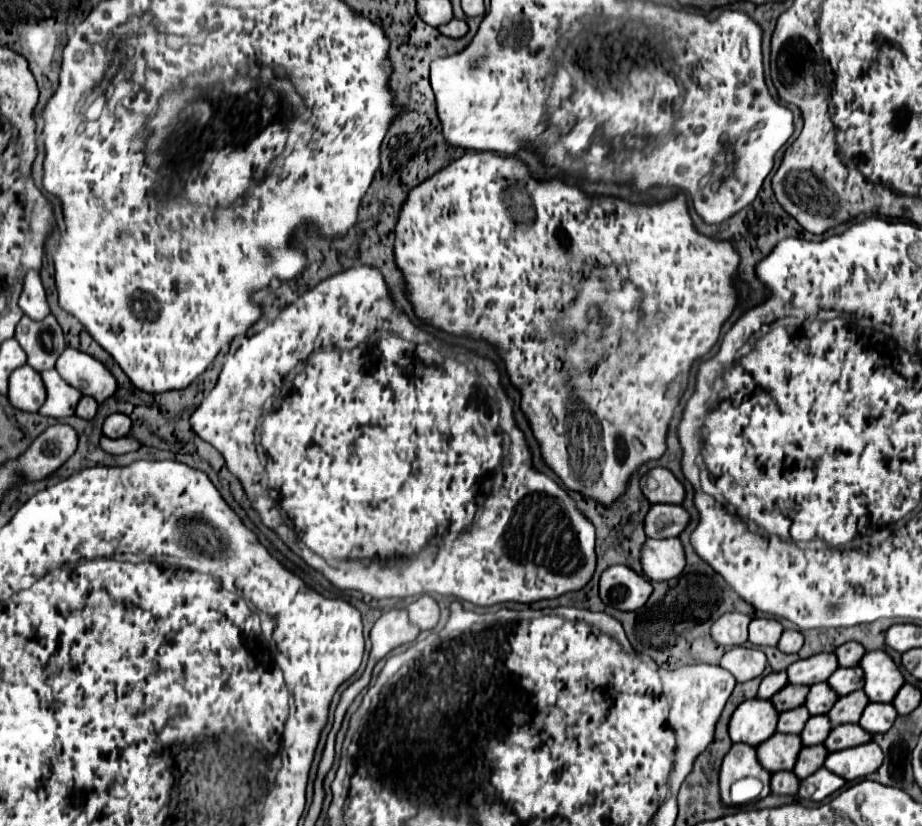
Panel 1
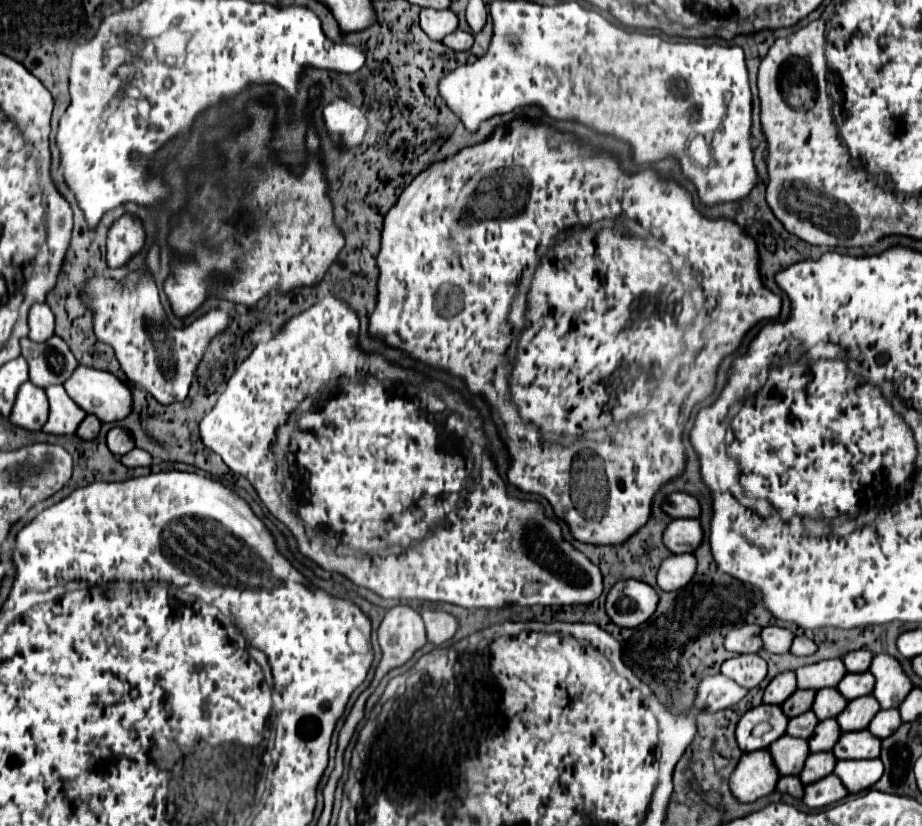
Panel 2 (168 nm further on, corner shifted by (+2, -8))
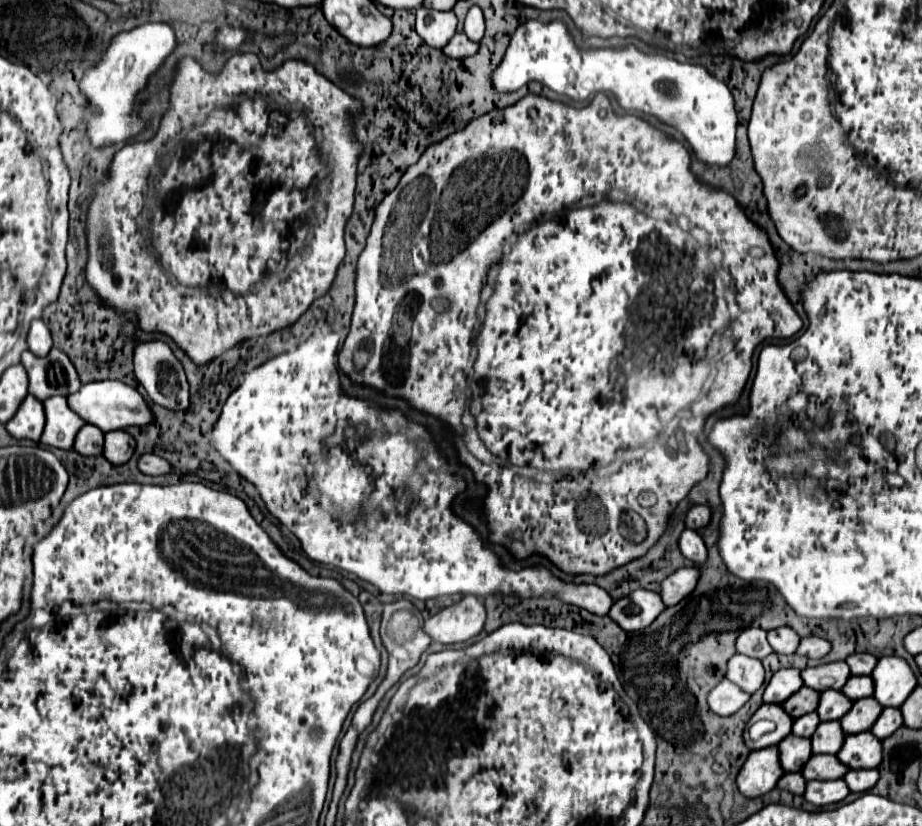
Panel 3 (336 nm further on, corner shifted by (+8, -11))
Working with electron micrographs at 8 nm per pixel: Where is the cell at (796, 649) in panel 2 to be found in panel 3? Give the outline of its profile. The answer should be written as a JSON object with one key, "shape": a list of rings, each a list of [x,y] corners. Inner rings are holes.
{"shape":[[[805,637],[801,639],[799,647],[797,647],[797,655],[803,655],[803,657],[809,657],[809,659],[821,659],[829,653],[829,643],[821,637]]]}

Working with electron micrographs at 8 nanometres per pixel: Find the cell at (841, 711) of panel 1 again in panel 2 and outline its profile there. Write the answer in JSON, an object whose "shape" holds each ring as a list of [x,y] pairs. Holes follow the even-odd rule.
{"shape":[[[863,696],[855,698],[847,704],[847,708],[837,716],[837,722],[843,732],[853,732],[853,730],[865,730],[873,716],[879,712],[879,702],[875,696]]]}

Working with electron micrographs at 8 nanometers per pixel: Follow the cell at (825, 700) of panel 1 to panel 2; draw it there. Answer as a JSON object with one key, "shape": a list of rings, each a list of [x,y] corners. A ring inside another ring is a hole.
{"shape":[[[821,688],[817,690],[813,712],[817,714],[819,720],[827,720],[827,718],[835,718],[847,704],[849,702],[841,696],[837,688]]]}

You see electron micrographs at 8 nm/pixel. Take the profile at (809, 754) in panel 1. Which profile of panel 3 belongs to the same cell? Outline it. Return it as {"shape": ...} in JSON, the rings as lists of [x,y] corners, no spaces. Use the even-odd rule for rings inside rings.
{"shape":[[[811,755],[801,775],[805,775],[807,781],[813,781],[813,779],[825,781],[825,779],[841,779],[845,771],[847,767],[835,755]]]}

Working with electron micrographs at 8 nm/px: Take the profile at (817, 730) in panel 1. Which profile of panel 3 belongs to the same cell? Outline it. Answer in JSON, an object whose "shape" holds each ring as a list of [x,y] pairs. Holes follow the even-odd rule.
{"shape":[[[825,721],[819,723],[817,731],[811,737],[813,743],[813,753],[837,753],[843,743],[843,729],[839,721]]]}

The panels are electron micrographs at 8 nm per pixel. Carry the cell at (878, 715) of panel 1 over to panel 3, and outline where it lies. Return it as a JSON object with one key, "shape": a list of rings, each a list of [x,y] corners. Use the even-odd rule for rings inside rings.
{"shape":[[[887,707],[887,709],[883,709],[883,713],[879,715],[879,719],[873,723],[871,733],[873,733],[877,739],[885,739],[885,737],[889,737],[893,731],[897,731],[901,725],[903,725],[903,715],[901,715],[901,711],[895,709],[895,707]]]}

